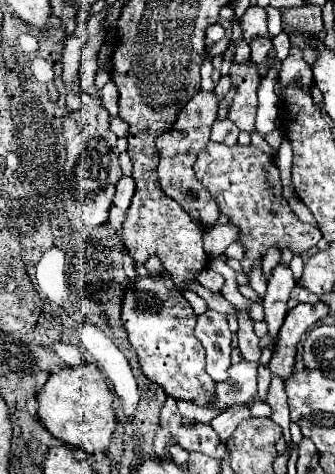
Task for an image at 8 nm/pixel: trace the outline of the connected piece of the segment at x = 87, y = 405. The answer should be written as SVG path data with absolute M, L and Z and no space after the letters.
M89 361L79 367L63 367L61 371L49 375L43 391L37 395L37 415L49 433L71 447L79 447L85 453L105 453L113 435L115 413L113 413L115 393L111 391L105 375Z

